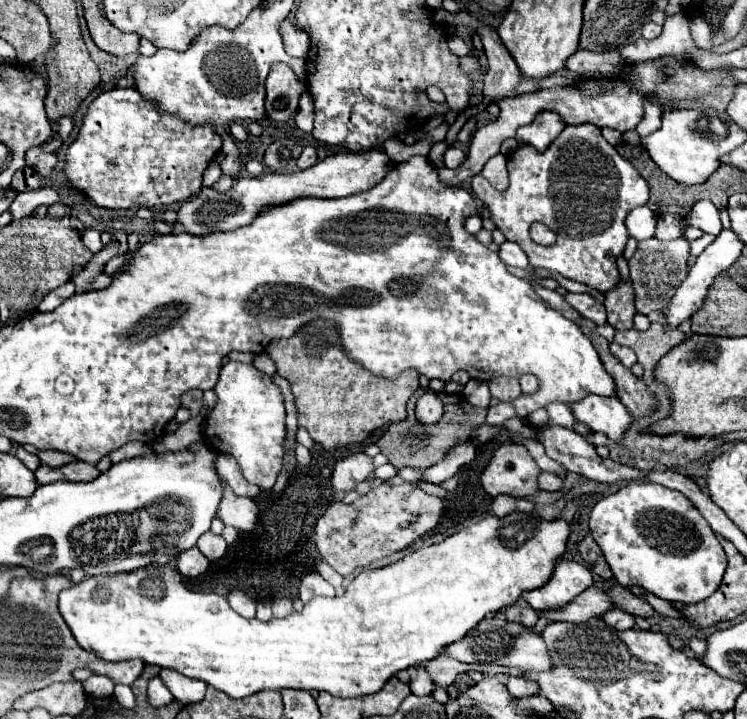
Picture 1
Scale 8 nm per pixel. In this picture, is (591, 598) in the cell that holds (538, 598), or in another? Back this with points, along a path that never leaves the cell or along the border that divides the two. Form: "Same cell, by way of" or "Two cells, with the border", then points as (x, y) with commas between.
Two cells, with the border (542, 612), (546, 609), (564, 607), (565, 604), (571, 603), (578, 595), (581, 595), (582, 591), (586, 591), (586, 589), (595, 585)

